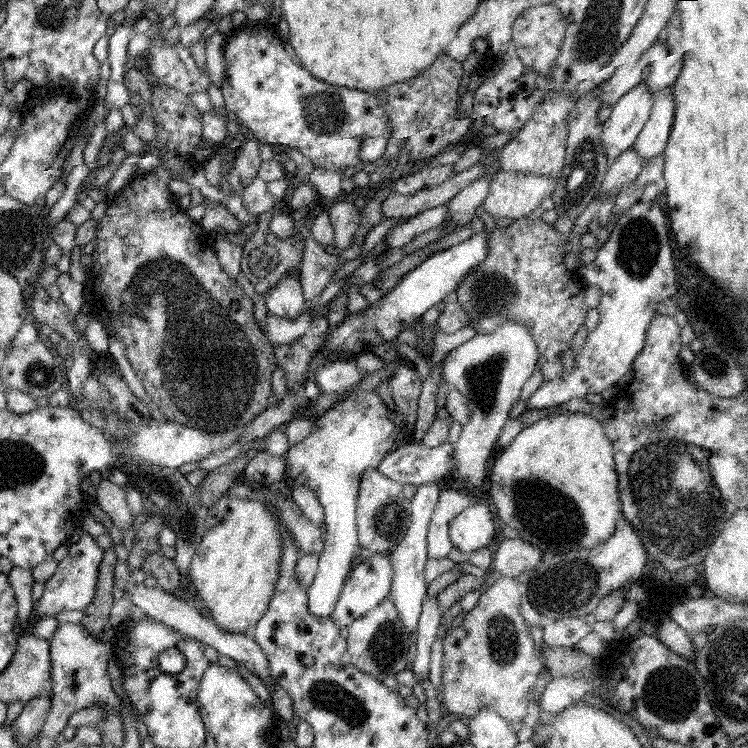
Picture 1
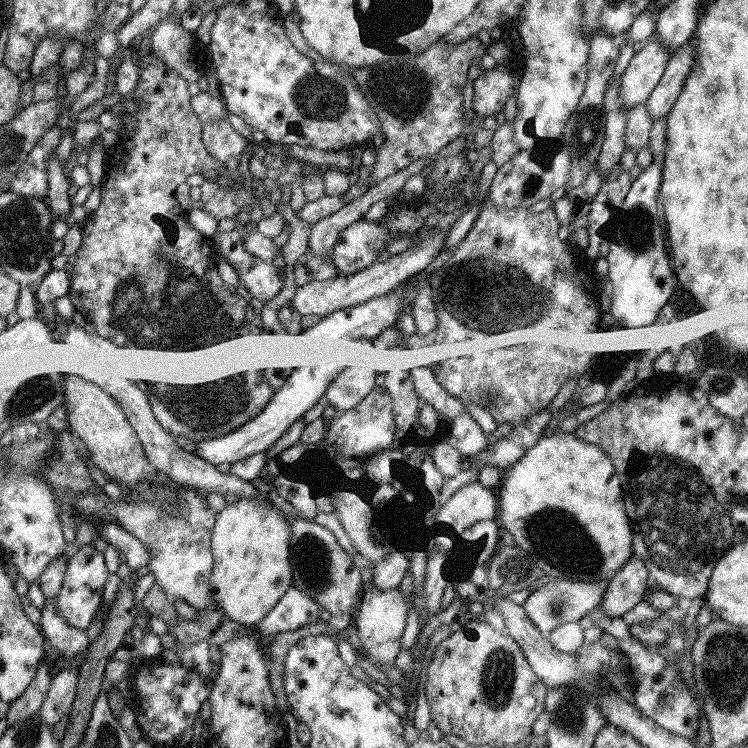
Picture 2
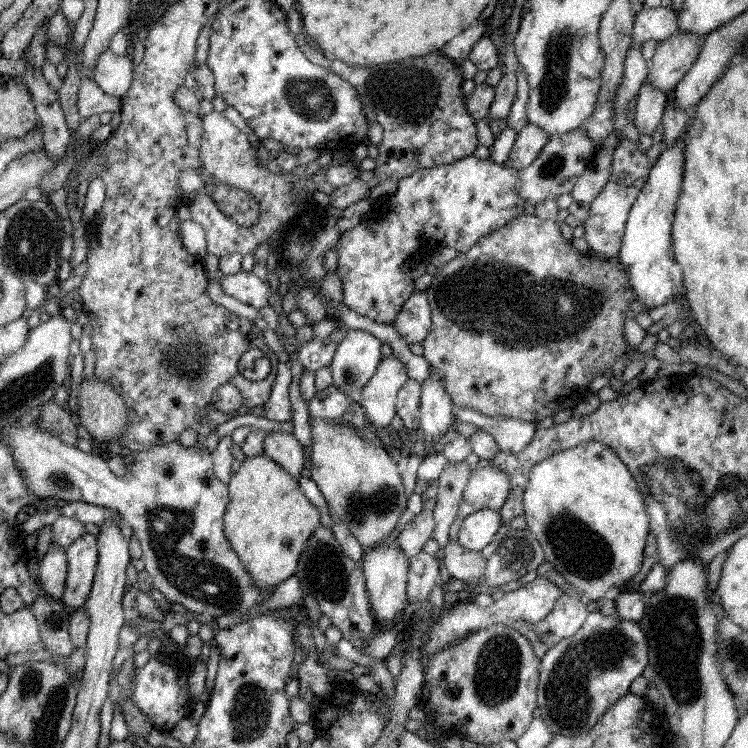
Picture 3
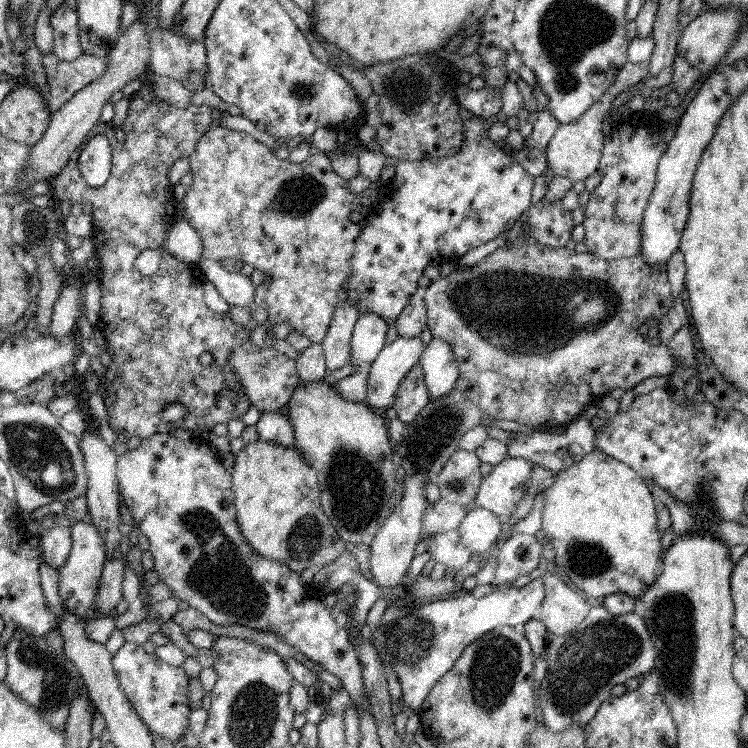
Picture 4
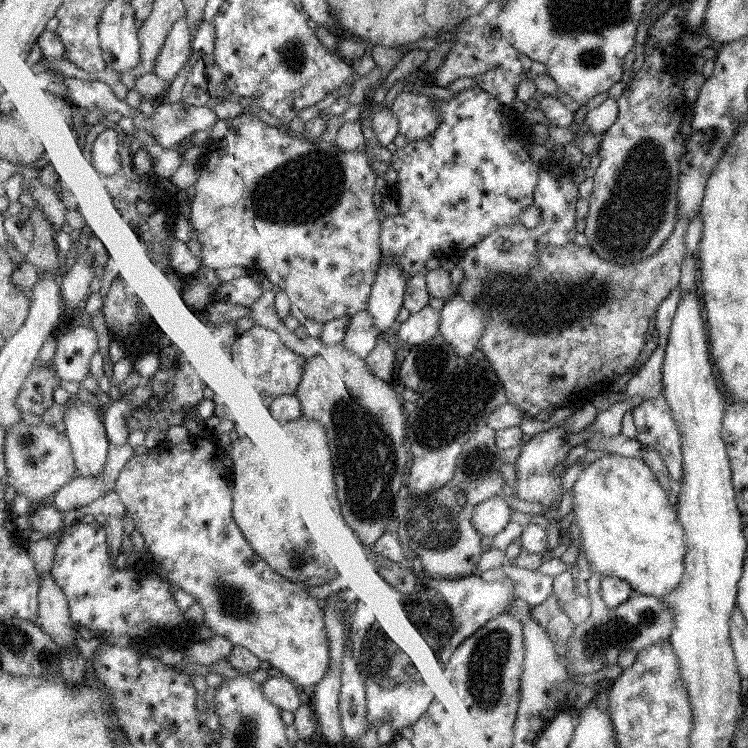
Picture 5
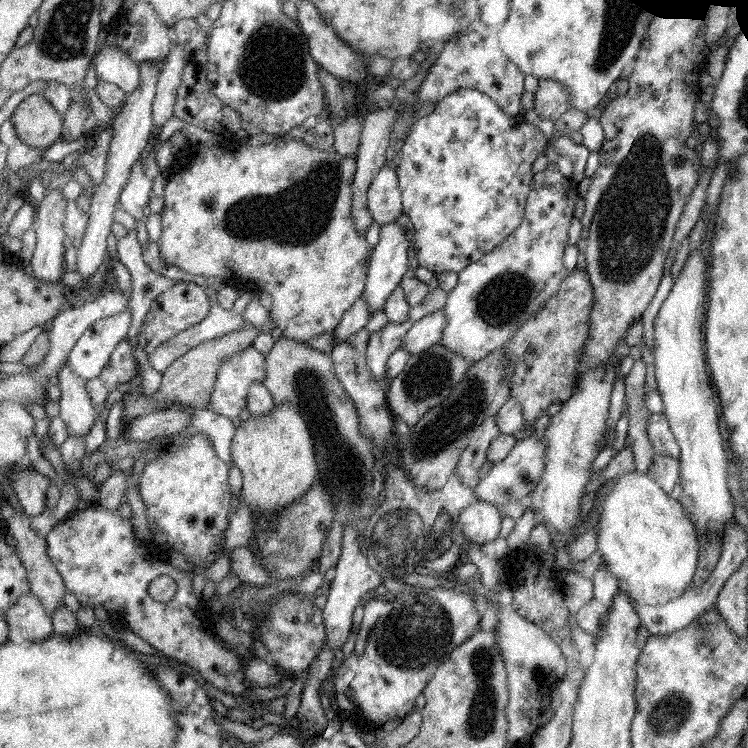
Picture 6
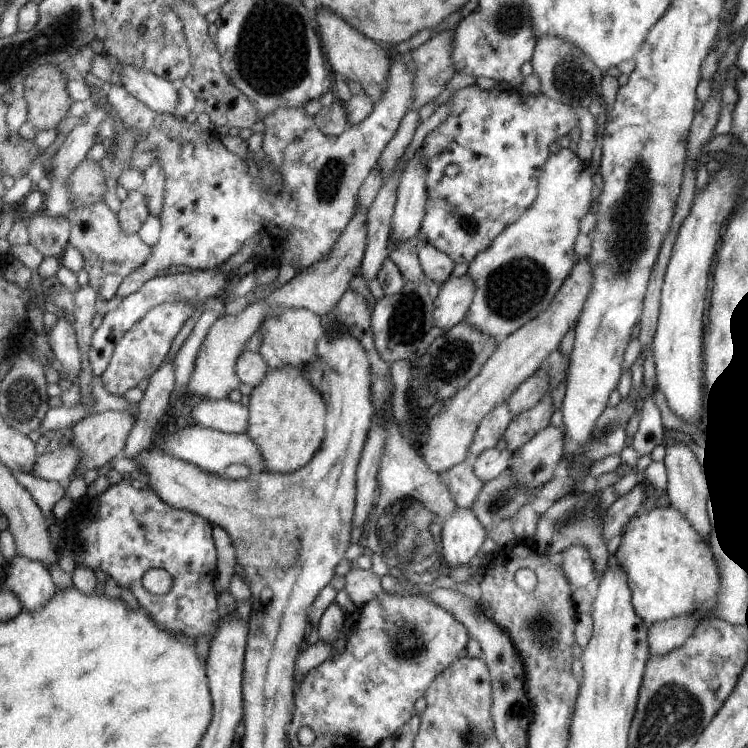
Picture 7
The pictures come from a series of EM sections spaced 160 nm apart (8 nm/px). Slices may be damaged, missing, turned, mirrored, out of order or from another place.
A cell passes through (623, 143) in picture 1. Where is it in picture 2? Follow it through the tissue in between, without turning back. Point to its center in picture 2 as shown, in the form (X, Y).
(647, 66)

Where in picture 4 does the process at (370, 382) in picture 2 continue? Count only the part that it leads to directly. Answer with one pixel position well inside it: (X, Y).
(370, 338)

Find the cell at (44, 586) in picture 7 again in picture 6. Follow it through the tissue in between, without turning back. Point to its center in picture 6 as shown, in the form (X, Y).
(30, 620)

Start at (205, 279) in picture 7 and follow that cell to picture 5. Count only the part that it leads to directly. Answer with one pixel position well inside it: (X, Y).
(73, 360)

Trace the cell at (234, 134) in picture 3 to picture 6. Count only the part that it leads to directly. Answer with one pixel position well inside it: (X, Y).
(278, 218)

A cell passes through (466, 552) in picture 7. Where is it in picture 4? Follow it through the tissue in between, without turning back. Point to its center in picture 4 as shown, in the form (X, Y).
(480, 531)

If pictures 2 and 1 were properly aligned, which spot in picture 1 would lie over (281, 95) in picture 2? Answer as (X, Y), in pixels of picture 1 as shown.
(274, 105)

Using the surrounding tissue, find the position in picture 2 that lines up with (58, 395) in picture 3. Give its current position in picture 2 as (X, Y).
(59, 407)

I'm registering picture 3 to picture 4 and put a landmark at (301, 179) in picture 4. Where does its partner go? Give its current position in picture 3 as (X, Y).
(301, 179)

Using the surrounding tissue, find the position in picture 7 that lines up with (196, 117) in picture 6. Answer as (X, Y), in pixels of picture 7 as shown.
(200, 108)

